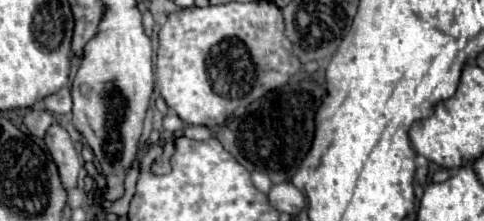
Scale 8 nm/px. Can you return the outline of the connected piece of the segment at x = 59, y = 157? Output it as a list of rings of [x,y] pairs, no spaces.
[[[53,124],[47,130],[45,144],[47,144],[47,148],[49,148],[51,156],[53,156],[53,162],[59,168],[63,188],[67,192],[77,188],[77,176],[79,176],[79,170],[81,170],[81,158],[73,148],[73,142],[71,142],[67,130],[61,128],[59,124]]]

